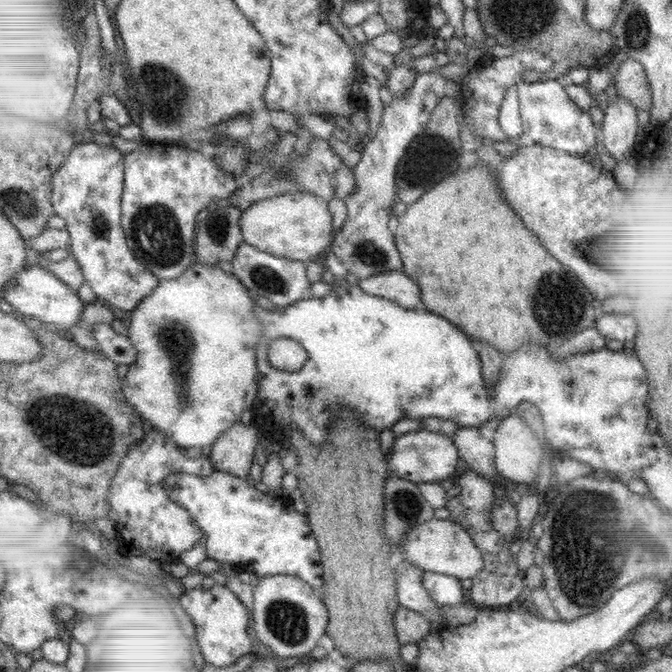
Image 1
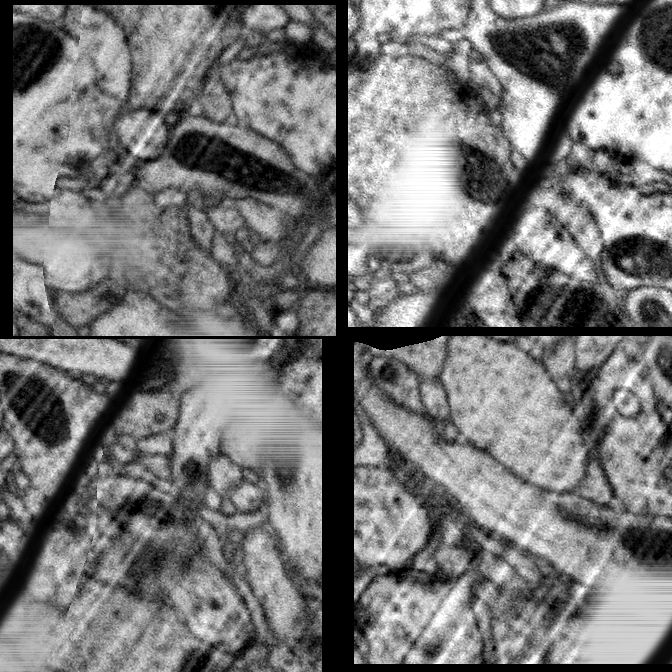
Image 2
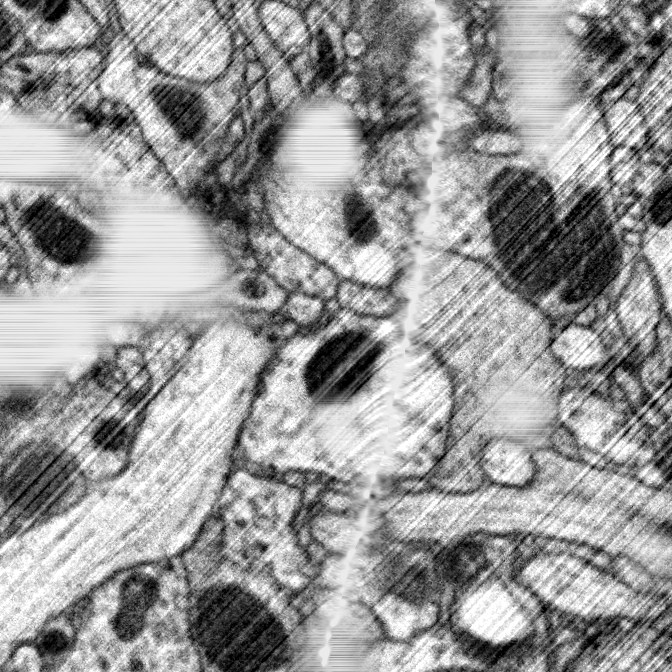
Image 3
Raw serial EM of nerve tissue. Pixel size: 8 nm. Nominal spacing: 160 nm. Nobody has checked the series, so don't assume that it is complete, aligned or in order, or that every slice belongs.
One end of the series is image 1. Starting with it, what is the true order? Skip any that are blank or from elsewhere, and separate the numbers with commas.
1, 2, 3

